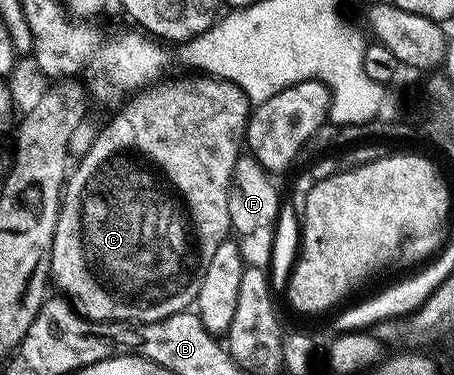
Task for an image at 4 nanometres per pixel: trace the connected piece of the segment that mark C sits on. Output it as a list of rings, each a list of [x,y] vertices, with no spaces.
[[[187,75],[184,81],[173,81],[169,85],[164,83],[156,84],[146,91],[140,92],[132,96],[130,100],[122,106],[123,110],[100,131],[95,137],[95,142],[87,149],[87,154],[79,161],[79,166],[74,166],[73,173],[83,180],[83,190],[79,193],[79,221],[83,224],[83,245],[87,248],[87,261],[91,265],[59,265],[59,263],[52,264],[50,280],[53,282],[60,294],[73,306],[76,313],[80,317],[89,321],[126,321],[128,323],[138,323],[141,321],[160,321],[174,313],[184,312],[188,307],[196,304],[199,292],[201,291],[201,283],[205,279],[205,271],[209,267],[209,263],[213,260],[213,255],[217,251],[217,247],[221,247],[221,243],[228,240],[229,234],[232,232],[231,220],[229,219],[229,191],[231,190],[231,176],[233,175],[233,167],[237,163],[237,159],[241,155],[241,146],[245,141],[245,134],[247,131],[247,120],[250,119],[253,112],[252,102],[248,101],[245,91],[241,91],[241,87],[237,87],[228,81],[222,81],[220,77],[213,77],[210,75]]]

